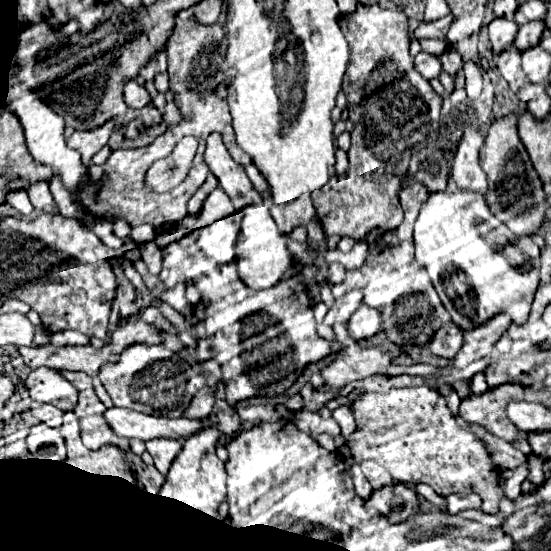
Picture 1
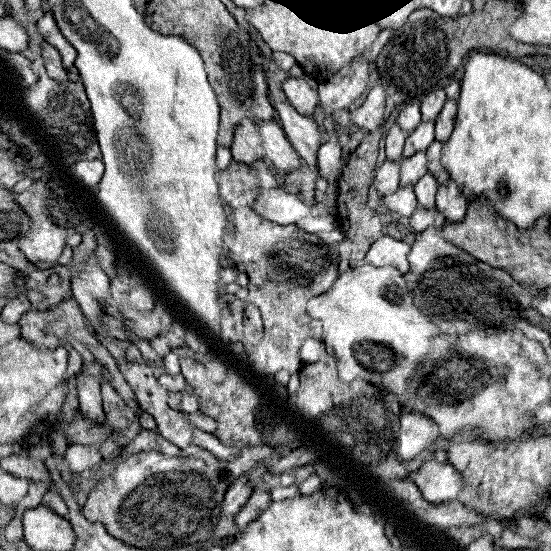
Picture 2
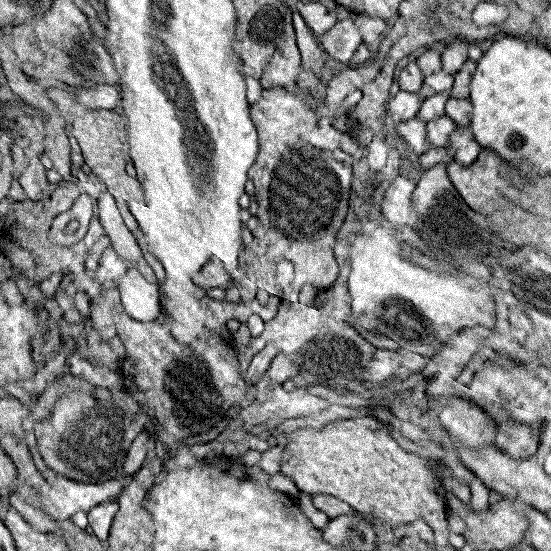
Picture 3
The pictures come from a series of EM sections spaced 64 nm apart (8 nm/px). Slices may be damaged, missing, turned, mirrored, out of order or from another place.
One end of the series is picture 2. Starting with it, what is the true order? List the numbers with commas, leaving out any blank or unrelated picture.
2, 3, 1

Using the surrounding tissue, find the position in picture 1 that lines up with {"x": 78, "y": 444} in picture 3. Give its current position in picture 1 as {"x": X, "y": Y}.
{"x": 140, "y": 381}

